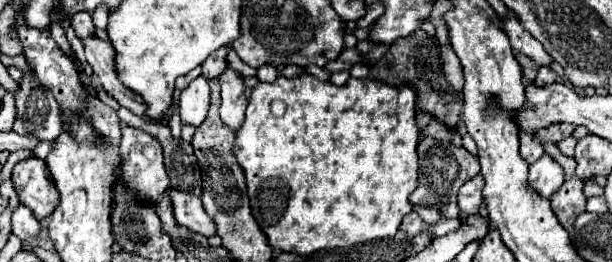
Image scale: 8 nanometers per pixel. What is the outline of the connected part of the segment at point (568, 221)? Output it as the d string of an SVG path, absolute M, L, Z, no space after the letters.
M545 144L545 152L561 164L565 170L565 182L561 184L561 190L553 194L551 198L551 208L561 222L561 226L567 230L572 242L575 242L575 233L573 223L575 218L585 212L585 194L583 194L583 182L575 176L575 160L563 156L555 144Z

